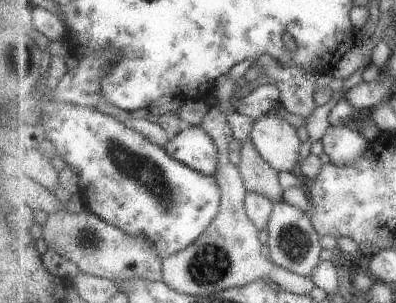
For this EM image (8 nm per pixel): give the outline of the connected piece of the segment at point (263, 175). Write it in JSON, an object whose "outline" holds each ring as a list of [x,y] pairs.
{"outline":[[[248,138],[241,147],[242,176],[245,180],[247,191],[255,191],[260,195],[266,195],[274,203],[285,201],[284,187],[280,183],[280,171],[272,167],[256,149],[252,139]]]}

